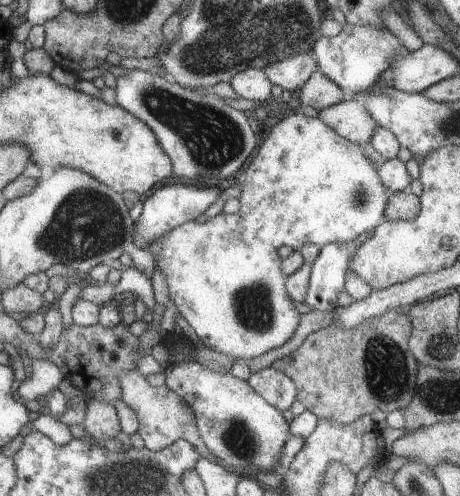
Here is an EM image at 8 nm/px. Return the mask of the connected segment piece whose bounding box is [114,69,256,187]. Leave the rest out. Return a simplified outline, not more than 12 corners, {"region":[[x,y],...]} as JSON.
{"region":[[138,69],[118,105],[174,173],[222,184],[254,152],[246,113]]}

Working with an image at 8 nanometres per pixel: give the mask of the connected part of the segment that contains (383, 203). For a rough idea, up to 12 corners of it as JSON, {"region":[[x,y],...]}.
{"region":[[290,112],[239,212],[144,248],[208,348],[294,336],[284,245],[349,243],[393,193],[360,144]]}

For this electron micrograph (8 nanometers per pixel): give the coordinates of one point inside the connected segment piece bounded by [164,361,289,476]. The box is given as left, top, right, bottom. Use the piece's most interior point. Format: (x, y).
(235, 422)

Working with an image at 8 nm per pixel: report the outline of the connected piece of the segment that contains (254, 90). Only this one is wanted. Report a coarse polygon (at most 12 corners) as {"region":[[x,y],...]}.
{"region":[[246,69],[229,83],[237,97],[259,104],[270,98],[264,69]]}

